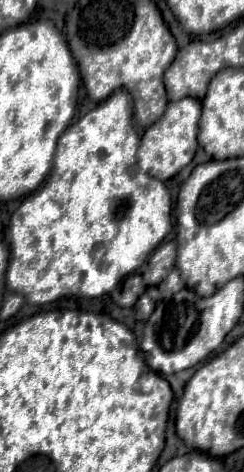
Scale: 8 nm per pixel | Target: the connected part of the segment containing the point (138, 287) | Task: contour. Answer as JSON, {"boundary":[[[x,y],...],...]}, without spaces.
{"boundary":[[[132,274],[124,280],[124,286],[122,286],[122,298],[120,298],[120,306],[134,306],[136,300],[144,294],[146,290],[146,284],[142,280],[140,274]]]}

